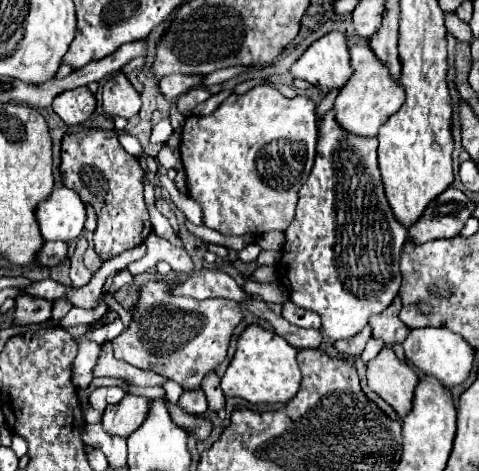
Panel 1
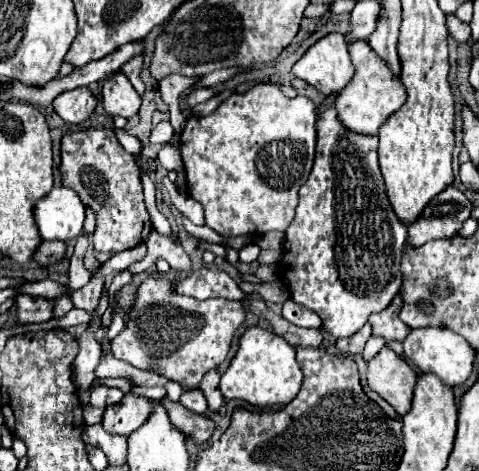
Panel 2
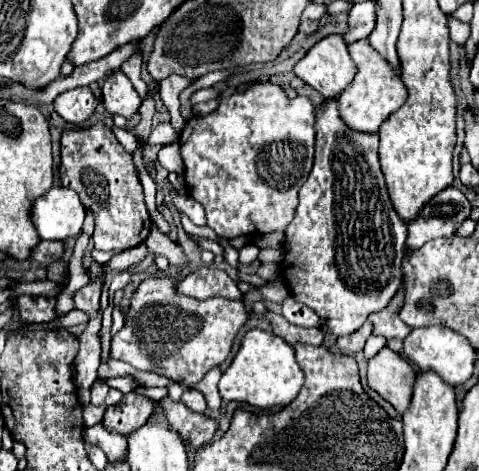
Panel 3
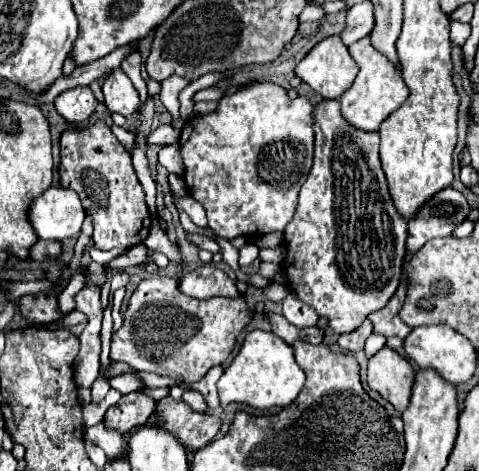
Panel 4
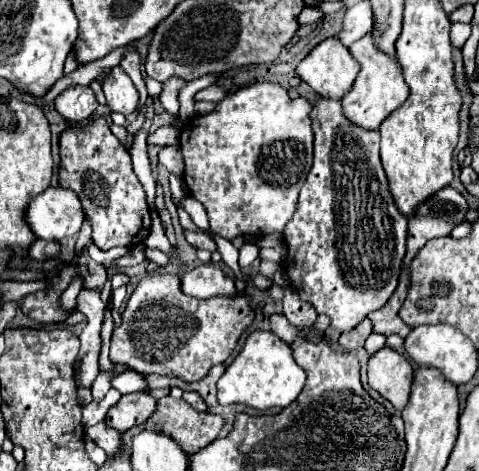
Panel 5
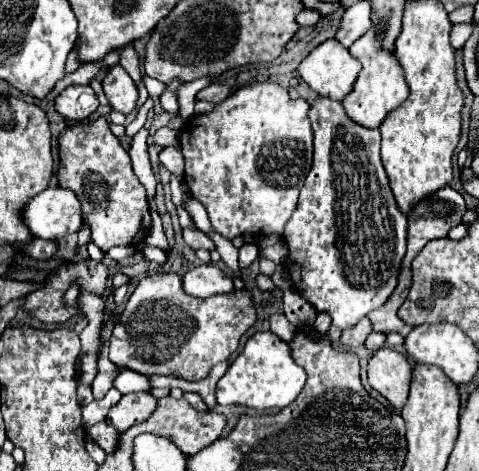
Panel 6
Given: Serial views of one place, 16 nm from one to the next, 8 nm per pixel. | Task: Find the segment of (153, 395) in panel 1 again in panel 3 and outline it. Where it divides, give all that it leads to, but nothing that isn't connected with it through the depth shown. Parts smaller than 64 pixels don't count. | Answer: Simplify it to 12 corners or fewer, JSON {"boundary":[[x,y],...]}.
{"boundary":[[138,387],[134,392],[155,402],[168,394],[164,387]]}

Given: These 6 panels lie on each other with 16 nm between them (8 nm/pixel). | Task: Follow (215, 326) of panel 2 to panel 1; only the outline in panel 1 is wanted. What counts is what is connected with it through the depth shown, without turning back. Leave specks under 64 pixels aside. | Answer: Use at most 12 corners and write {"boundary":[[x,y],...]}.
{"boundary":[[140,290],[114,356],[200,390],[238,302]]}

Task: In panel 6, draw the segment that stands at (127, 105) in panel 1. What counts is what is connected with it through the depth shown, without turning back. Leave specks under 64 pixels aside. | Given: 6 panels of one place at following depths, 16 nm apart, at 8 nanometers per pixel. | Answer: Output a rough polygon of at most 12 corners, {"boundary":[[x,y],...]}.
{"boundary":[[112,68],[102,80],[108,106],[130,114],[138,90],[124,68]]}

